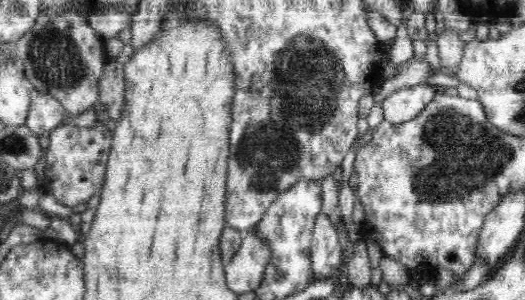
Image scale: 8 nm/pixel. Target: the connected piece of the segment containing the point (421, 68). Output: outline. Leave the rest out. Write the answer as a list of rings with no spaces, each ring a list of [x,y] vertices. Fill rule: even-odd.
[[[412,58],[410,62],[398,65],[398,74],[396,76],[380,83],[379,93],[374,96],[374,100],[381,104],[388,95],[400,89],[418,86],[422,83],[426,85],[426,80],[432,74],[433,69],[425,59],[416,60],[416,58]]]

